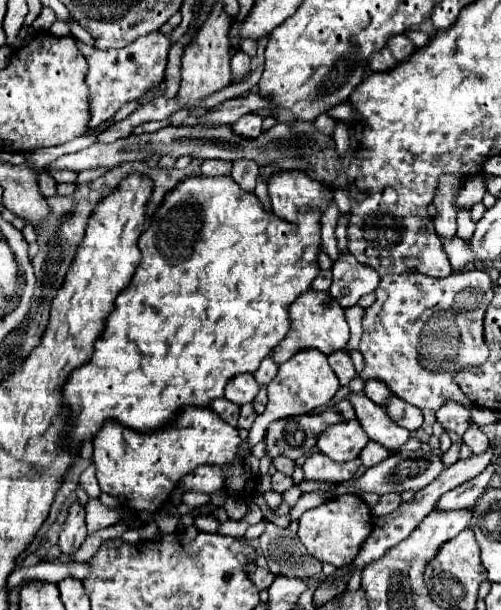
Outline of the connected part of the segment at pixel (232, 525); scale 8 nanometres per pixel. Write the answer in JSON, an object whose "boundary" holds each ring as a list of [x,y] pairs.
{"boundary":[[[228,520],[228,522],[224,522],[224,524],[218,526],[216,534],[222,534],[222,536],[244,536],[244,532],[246,532],[248,526],[250,526],[250,524],[248,524],[246,520],[240,520],[240,522]]]}

